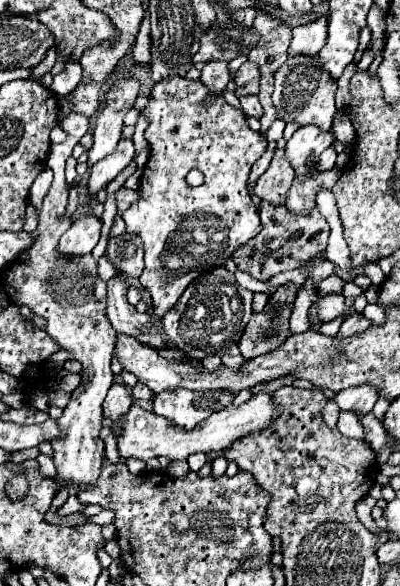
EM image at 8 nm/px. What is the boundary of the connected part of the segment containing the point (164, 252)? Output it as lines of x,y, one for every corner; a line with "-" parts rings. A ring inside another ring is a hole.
180,76
164,78
162,82
154,84
152,98
142,110
142,114
148,118
146,140
152,146
152,152
140,180
142,198
130,206
122,218
126,222
126,232
138,236
144,244
146,268
138,280
150,292
154,316
158,320
170,310
170,306
174,306
174,302
178,302
182,290
186,290
186,286
198,278
198,274
214,266
224,266
234,250
254,238
260,230
260,214
248,194
248,176
254,162
268,150
268,140
262,136
262,132
250,130
246,126
244,112
226,104
222,96
218,96
210,108
202,108
206,94
208,90
200,80
192,82
-
192,168
198,168
204,174
204,184
198,188
190,188
184,180

